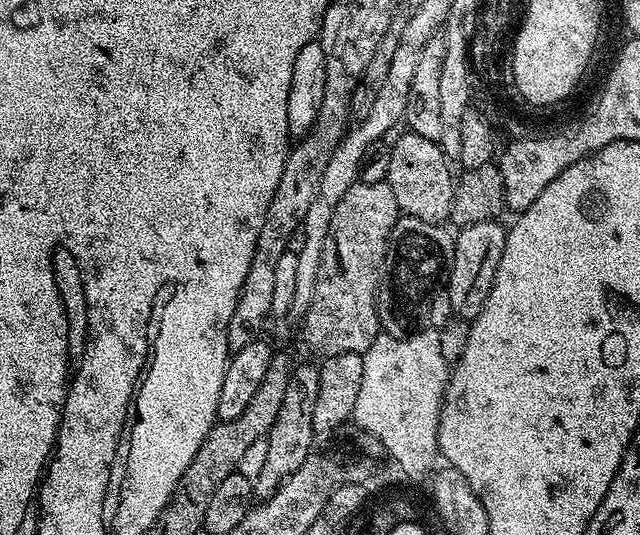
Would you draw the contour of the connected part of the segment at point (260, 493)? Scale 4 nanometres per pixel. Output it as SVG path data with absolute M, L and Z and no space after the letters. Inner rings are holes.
M302 364L293 369L290 373L288 390L284 393L284 403L280 406L280 414L276 414L276 422L272 430L266 436L268 442L268 455L264 462L264 470L254 482L254 495L258 498L265 498L273 494L282 481L288 479L312 454L310 448L316 439L316 433L312 426L312 413L316 406L316 393L320 391L320 378L318 368L315 365Z

